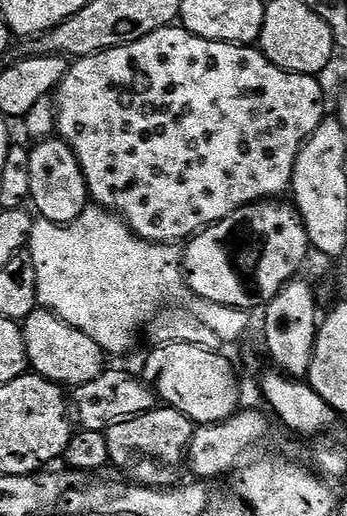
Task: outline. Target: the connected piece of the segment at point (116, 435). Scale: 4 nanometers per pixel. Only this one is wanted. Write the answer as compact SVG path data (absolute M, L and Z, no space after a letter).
M155 407L141 413L138 417L128 417L124 421L118 421L106 430L108 439L108 455L110 465L113 468L123 469L127 473L129 480L136 485L148 485L151 489L163 487L173 487L179 484L181 473L184 473L186 464L186 452L190 446L190 440L195 431L195 424L188 420L180 411L169 407Z

